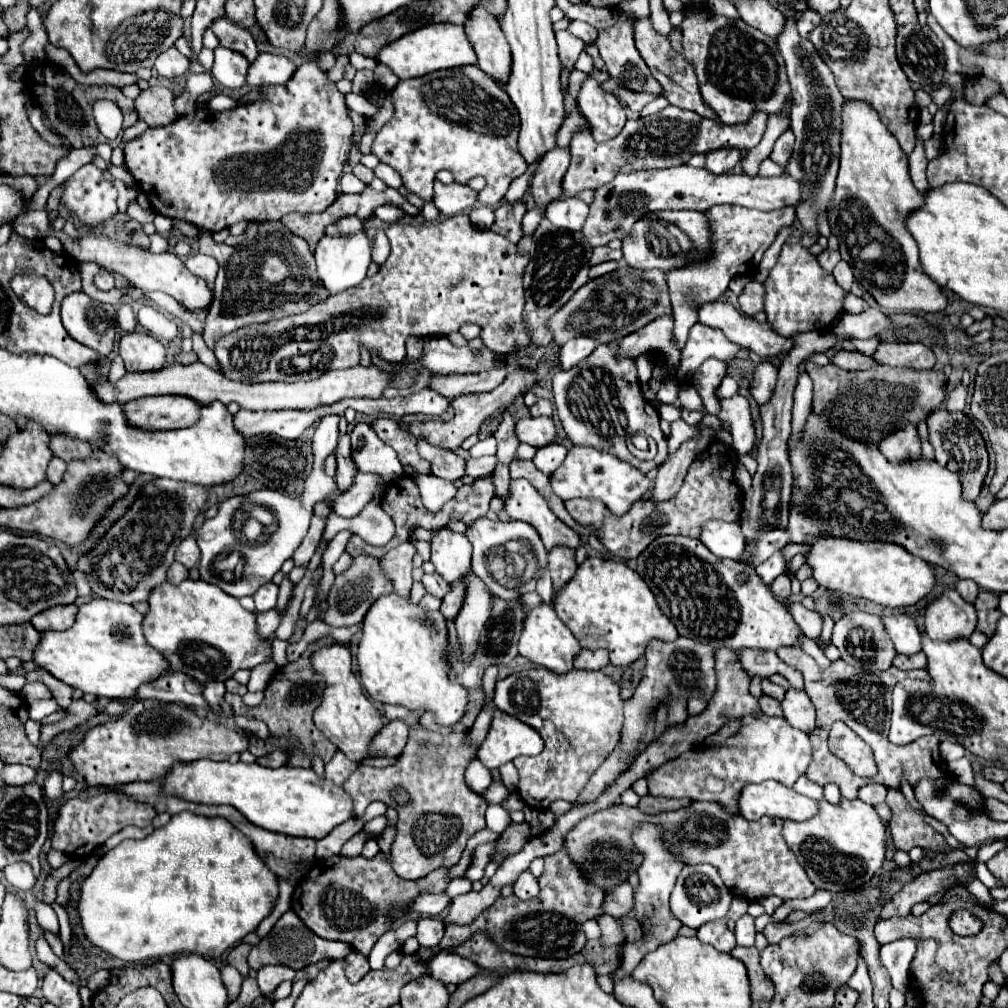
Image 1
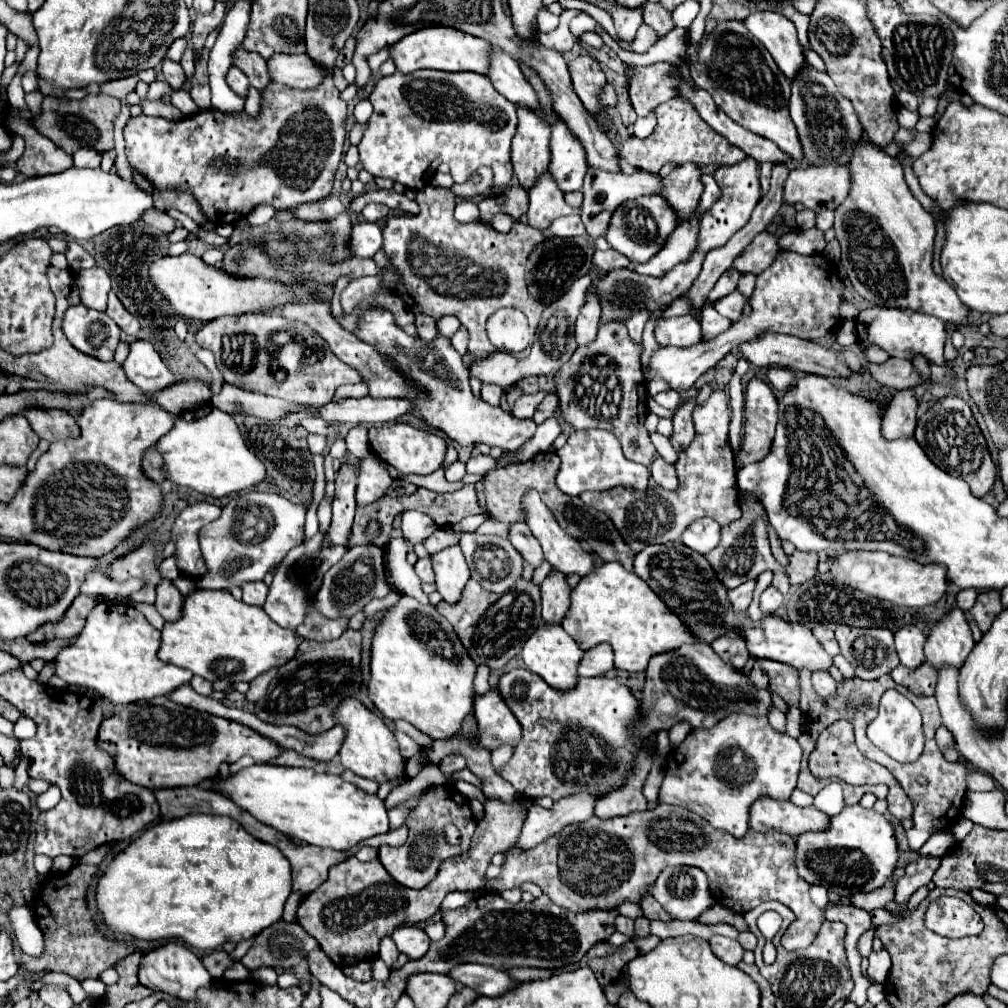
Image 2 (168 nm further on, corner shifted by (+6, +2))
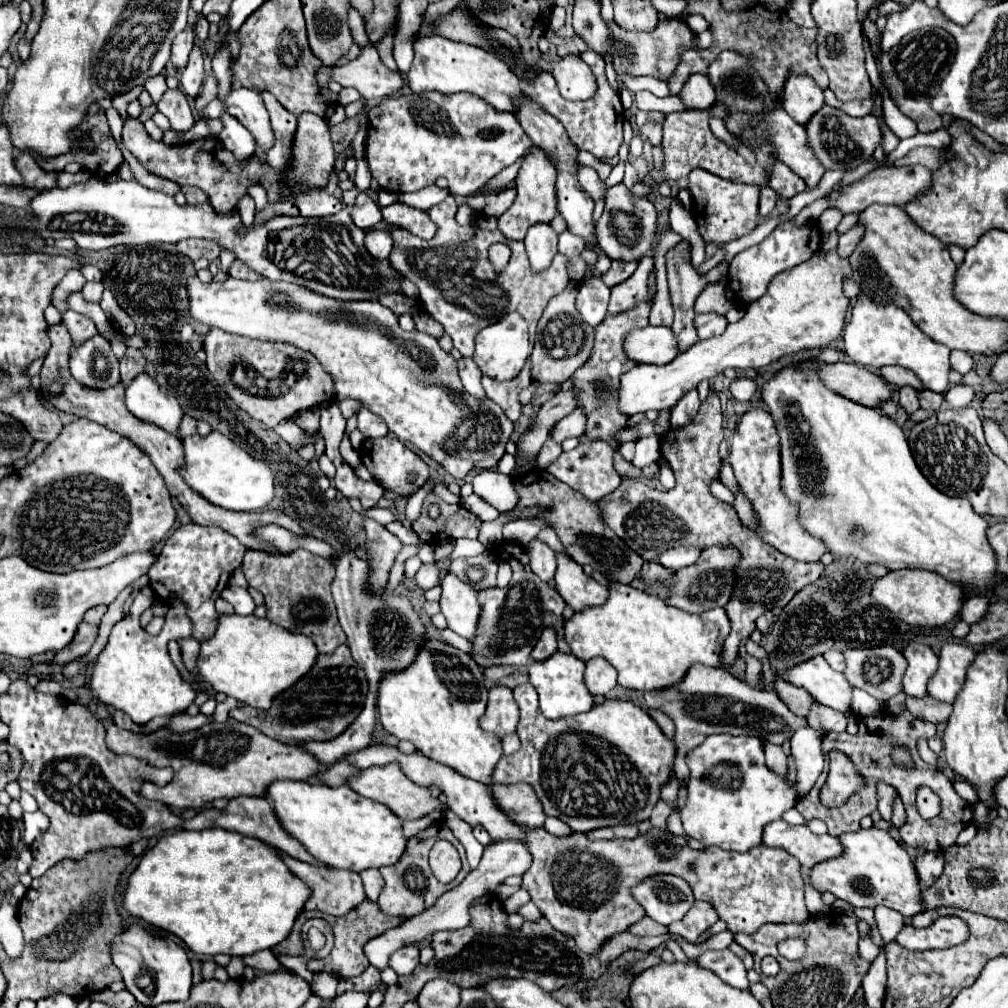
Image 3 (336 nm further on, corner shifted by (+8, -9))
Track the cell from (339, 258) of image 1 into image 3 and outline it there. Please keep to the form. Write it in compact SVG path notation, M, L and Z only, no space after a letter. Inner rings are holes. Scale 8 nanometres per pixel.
M369 229L365 233L365 249L375 257L375 259L387 259L393 247L393 239L389 231L385 229Z

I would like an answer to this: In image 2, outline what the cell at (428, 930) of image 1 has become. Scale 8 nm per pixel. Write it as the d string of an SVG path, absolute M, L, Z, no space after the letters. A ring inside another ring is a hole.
M401 926L391 934L391 938L395 940L399 952L409 960L417 960L429 950L429 936L417 926Z

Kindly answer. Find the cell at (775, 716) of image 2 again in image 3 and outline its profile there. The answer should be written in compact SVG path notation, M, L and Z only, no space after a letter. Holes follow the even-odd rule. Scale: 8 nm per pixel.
M765 741L765 763L769 763L769 767L773 767L773 771L787 775L787 755L783 753L781 745Z

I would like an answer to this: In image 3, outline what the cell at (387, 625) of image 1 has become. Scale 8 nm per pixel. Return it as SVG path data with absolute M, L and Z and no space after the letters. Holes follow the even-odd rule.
M425 639L413 663L401 671L387 671L379 681L377 711L385 731L411 741L425 757L435 759L461 775L489 783L489 775L501 759L501 739L481 731L477 719L487 705L483 671L471 655L439 639Z

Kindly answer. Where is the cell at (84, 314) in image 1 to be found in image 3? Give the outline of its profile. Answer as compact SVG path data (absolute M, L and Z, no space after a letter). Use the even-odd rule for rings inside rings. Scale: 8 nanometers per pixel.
M101 335L71 347L71 375L85 387L105 389L119 381L119 361L111 351L111 343Z

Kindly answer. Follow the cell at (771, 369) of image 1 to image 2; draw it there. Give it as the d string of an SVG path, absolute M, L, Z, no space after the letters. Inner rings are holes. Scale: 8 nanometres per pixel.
M753 378L745 388L745 424L743 444L745 464L759 462L771 450L771 442L777 426L777 398L769 384Z

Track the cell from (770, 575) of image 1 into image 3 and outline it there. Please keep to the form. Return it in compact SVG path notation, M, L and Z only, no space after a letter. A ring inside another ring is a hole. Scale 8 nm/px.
M609 581L609 597L603 605L585 607L565 621L565 641L581 661L605 657L619 673L619 685L627 689L653 691L671 687L695 663L721 667L719 653L731 631L731 621L723 607L705 613L687 613L665 605L657 595L649 595L631 585Z

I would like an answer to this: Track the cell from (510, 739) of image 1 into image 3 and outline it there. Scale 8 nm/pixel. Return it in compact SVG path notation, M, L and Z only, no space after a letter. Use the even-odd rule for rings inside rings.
M493 687L489 689L489 701L483 717L479 719L479 727L497 737L505 737L517 731L519 707L511 695L509 687Z

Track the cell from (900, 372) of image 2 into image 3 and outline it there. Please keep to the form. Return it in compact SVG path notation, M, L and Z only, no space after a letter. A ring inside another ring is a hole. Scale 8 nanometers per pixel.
M919 389L917 397L919 397L919 403L921 403L921 409L933 409L933 411L937 411L943 405L943 395L935 393L931 389Z

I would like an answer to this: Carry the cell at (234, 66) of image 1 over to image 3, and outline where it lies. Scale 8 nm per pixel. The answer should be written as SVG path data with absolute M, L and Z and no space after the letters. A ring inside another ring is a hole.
M234 89L231 95L223 101L223 109L229 111L233 117L237 117L255 137L259 147L265 151L269 143L273 143L273 133L269 125L267 109L257 95L257 91L251 89Z

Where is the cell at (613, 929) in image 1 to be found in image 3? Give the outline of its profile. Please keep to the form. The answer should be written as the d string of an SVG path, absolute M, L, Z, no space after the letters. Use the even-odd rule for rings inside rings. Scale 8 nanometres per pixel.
M643 917L643 921L639 921L637 925L629 927L629 933L641 935L641 937L643 937L643 935L665 935L665 933L667 933L667 927L655 923L655 921L649 919L649 917Z

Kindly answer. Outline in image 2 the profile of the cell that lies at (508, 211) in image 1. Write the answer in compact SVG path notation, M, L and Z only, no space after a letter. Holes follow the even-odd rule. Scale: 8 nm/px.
M513 184L513 186L507 186L507 190L503 190L501 194L495 194L495 196L485 196L477 202L479 210L481 210L481 220L485 224L491 224L491 218L497 214L497 212L503 212L503 214L509 214L515 222L519 220L521 214L527 212L527 206L529 206L529 200L527 200L527 192Z

